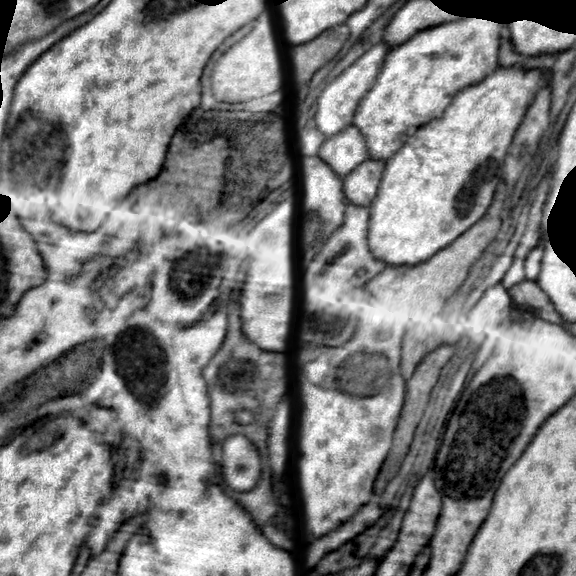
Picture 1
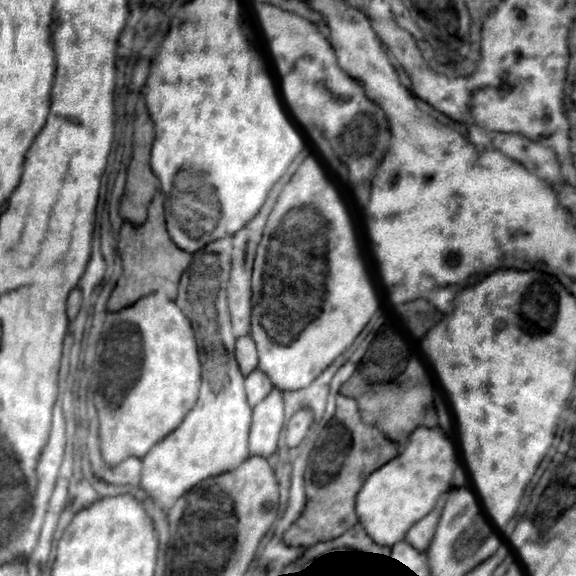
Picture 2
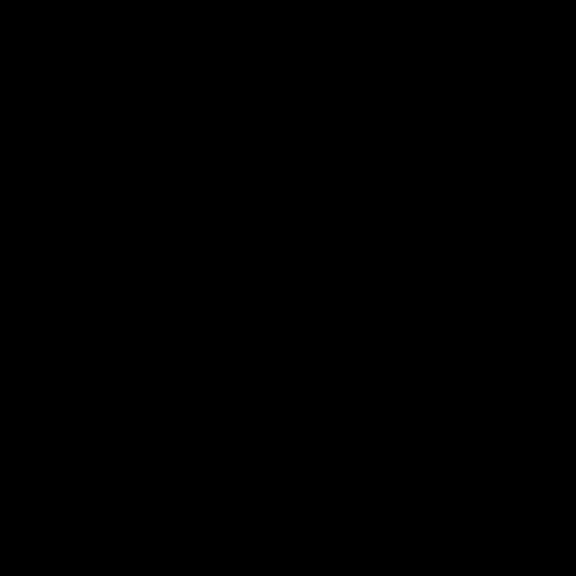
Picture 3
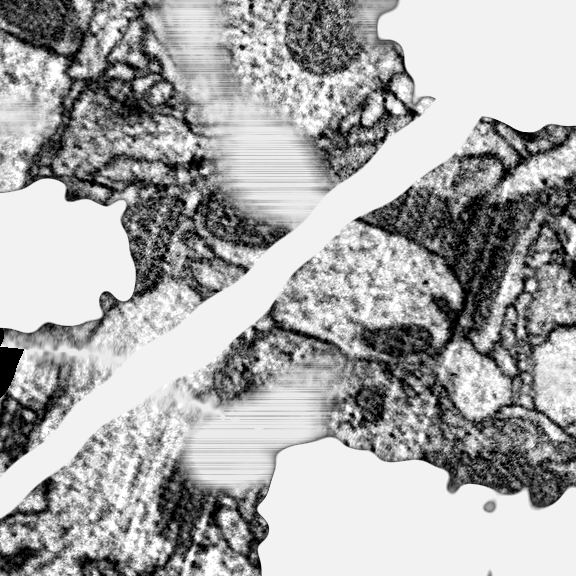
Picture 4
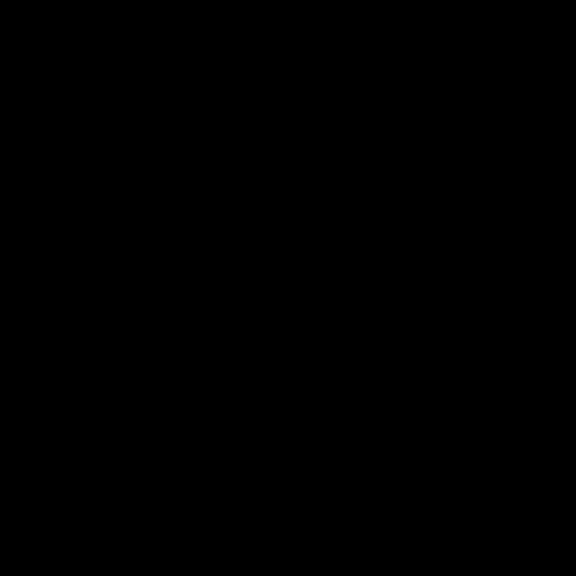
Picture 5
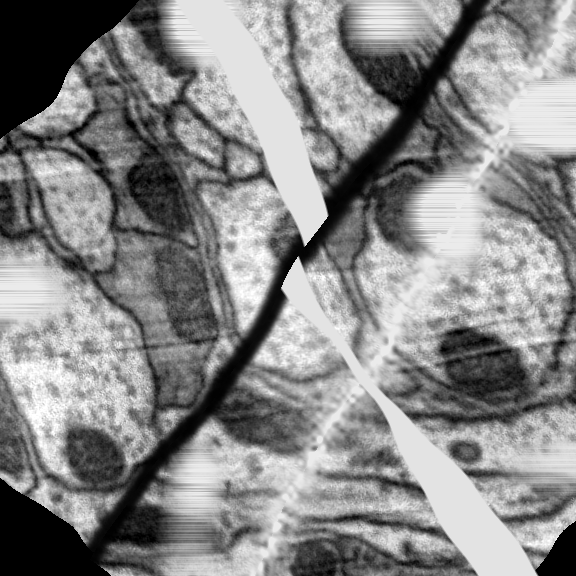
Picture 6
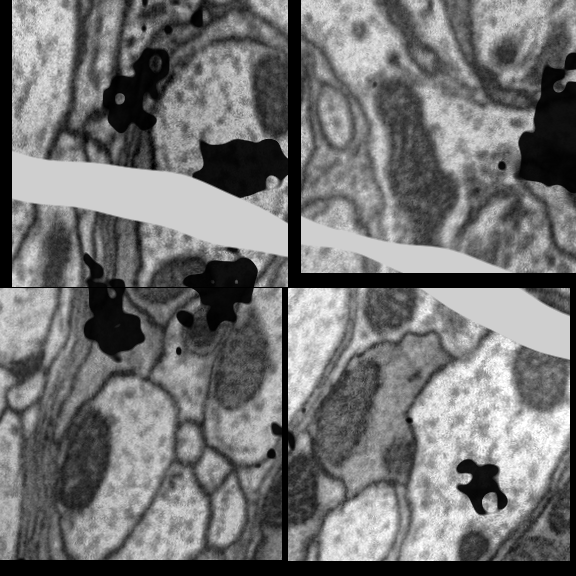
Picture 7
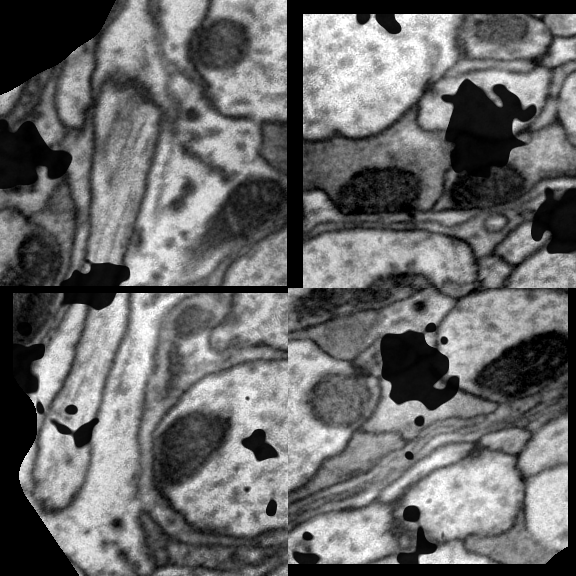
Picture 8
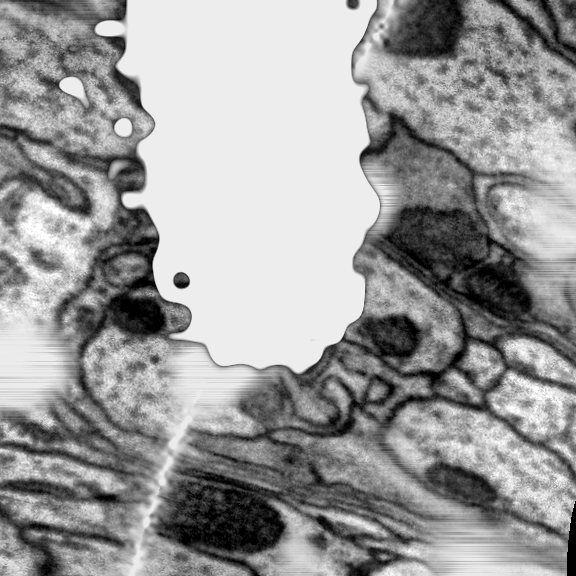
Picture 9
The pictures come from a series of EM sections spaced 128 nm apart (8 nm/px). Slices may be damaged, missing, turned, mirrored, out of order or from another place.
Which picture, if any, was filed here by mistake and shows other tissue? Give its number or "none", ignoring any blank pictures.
4

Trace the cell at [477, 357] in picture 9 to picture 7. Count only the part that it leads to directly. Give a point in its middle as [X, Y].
[214, 467]

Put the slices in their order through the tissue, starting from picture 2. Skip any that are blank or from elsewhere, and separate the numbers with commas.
2, 8, 6, 7, 1, 9

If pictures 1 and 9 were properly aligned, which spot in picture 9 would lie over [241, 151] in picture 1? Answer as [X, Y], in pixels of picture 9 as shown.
[438, 217]

